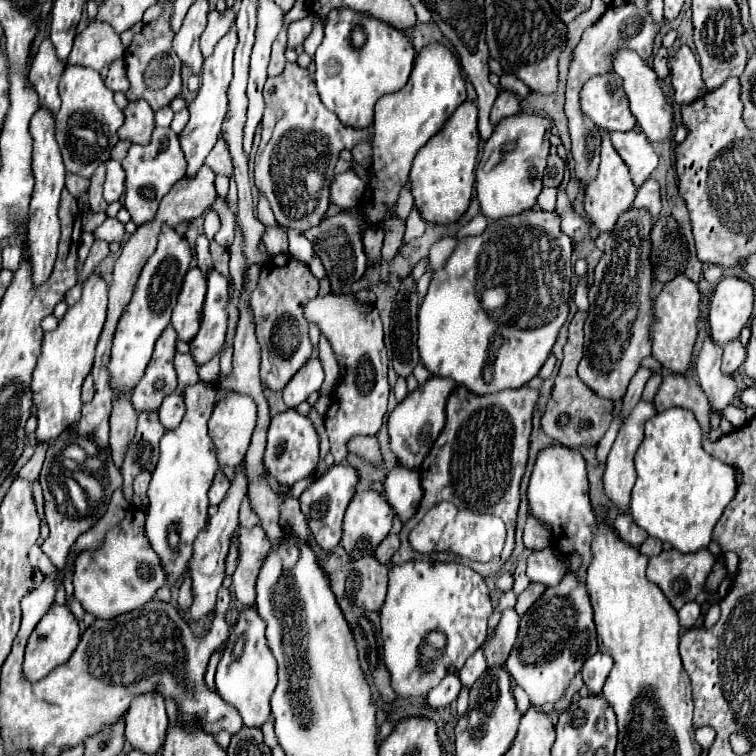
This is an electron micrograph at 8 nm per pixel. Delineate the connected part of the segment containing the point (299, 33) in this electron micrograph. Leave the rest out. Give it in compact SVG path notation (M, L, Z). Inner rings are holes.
M303 18L303 20L293 22L288 29L287 49L296 49L301 46L309 32L311 32L311 18Z

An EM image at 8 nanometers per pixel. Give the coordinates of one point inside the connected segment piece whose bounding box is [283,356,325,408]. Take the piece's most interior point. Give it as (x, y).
(309, 378)

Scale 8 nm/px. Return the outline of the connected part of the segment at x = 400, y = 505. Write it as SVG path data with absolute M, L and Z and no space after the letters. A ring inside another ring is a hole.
M397 464L393 470L387 472L383 486L385 486L385 498L393 506L401 522L411 520L419 508L419 500L423 498L419 472L415 468Z

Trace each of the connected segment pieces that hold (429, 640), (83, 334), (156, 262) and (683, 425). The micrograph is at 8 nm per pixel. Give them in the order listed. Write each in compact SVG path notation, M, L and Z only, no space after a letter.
M405 562L389 566L389 590L381 608L381 638L383 660L391 672L393 688L399 696L427 696L445 676L463 668L467 658L483 644L487 634L487 620L493 614L491 594L485 580L471 568L457 562Z
M91 274L83 282L79 302L67 310L67 314L59 320L59 326L53 332L47 332L43 336L43 352L33 370L33 384L31 384L31 390L35 394L35 406L39 408L37 412L39 442L57 438L67 426L79 420L81 384L85 376L91 372L91 364L95 358L95 344L99 340L105 314L107 314L107 282L99 274Z
M163 224L161 232L157 236L157 248L155 252L149 256L149 260L145 262L137 284L133 288L133 298L127 304L119 324L117 324L117 332L113 338L113 350L111 350L111 362L109 362L109 376L111 376L111 386L119 392L129 392L135 388L135 384L139 382L139 378L143 376L155 342L161 336L161 332L165 330L165 326L169 324L171 318L171 310L177 302L183 278L189 270L191 264L191 248L185 236L177 234L175 228Z
M669 408L645 424L645 438L635 454L637 482L631 492L629 512L651 536L683 554L707 548L711 530L725 506L735 496L733 466L709 456L701 448L701 428L693 412Z

